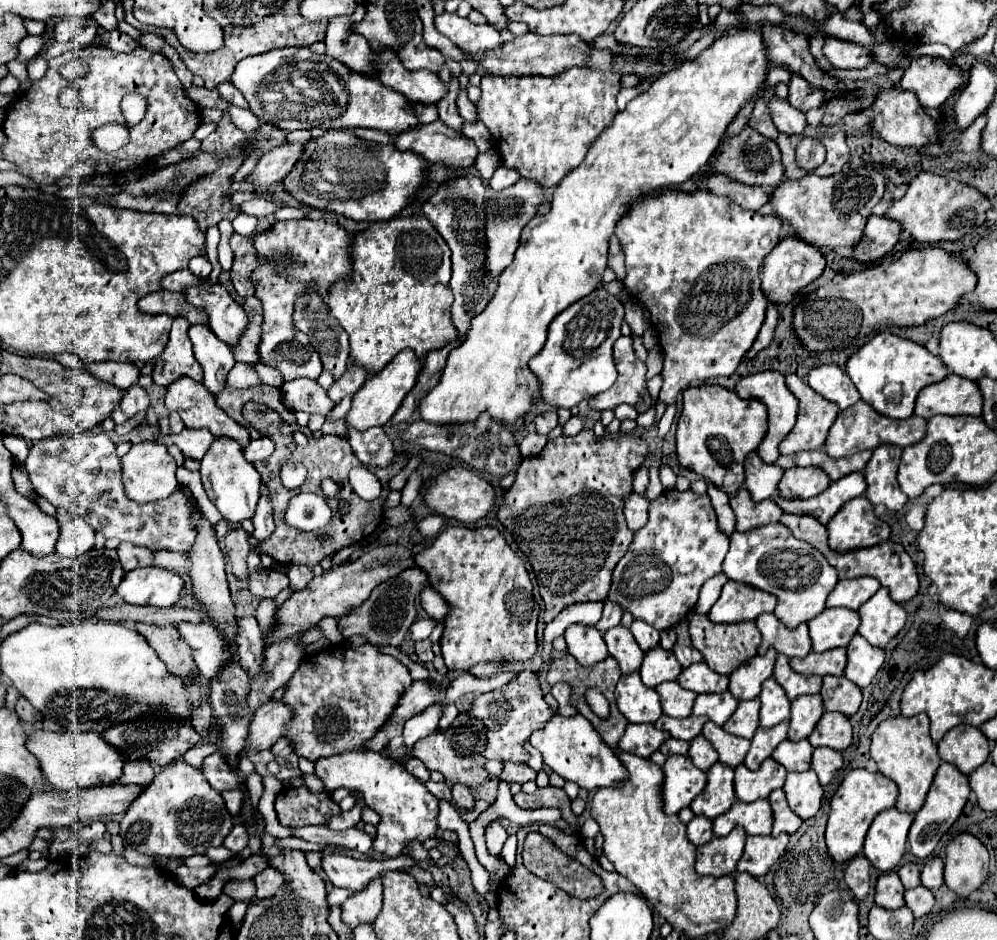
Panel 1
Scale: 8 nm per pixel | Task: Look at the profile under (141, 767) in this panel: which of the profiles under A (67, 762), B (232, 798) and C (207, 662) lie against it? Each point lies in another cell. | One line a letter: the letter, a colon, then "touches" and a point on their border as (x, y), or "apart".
A: touches (120, 773)
B: apart
C: apart

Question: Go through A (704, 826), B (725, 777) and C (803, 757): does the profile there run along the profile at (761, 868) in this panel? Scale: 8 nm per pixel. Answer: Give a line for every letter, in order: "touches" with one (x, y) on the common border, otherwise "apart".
A: apart
B: apart
C: apart

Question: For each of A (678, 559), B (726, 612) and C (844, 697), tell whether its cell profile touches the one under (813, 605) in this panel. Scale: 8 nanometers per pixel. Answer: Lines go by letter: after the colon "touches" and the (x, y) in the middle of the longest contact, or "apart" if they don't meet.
A: touches (726, 554)
B: touches (757, 588)
C: apart

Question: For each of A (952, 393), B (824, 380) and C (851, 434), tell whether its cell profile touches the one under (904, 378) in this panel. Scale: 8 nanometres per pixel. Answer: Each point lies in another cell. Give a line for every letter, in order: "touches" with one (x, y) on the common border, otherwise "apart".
A: touches (926, 386)
B: touches (853, 383)
C: touches (884, 414)

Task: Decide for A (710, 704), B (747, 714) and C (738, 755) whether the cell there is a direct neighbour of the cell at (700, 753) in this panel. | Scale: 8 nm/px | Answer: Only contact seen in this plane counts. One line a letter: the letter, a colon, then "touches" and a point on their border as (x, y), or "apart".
A: apart
B: apart
C: touches (711, 745)

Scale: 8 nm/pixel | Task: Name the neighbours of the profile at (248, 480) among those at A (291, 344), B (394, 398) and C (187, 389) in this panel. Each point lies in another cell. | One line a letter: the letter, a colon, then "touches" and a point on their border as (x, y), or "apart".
A: apart
B: apart
C: touches (231, 438)

